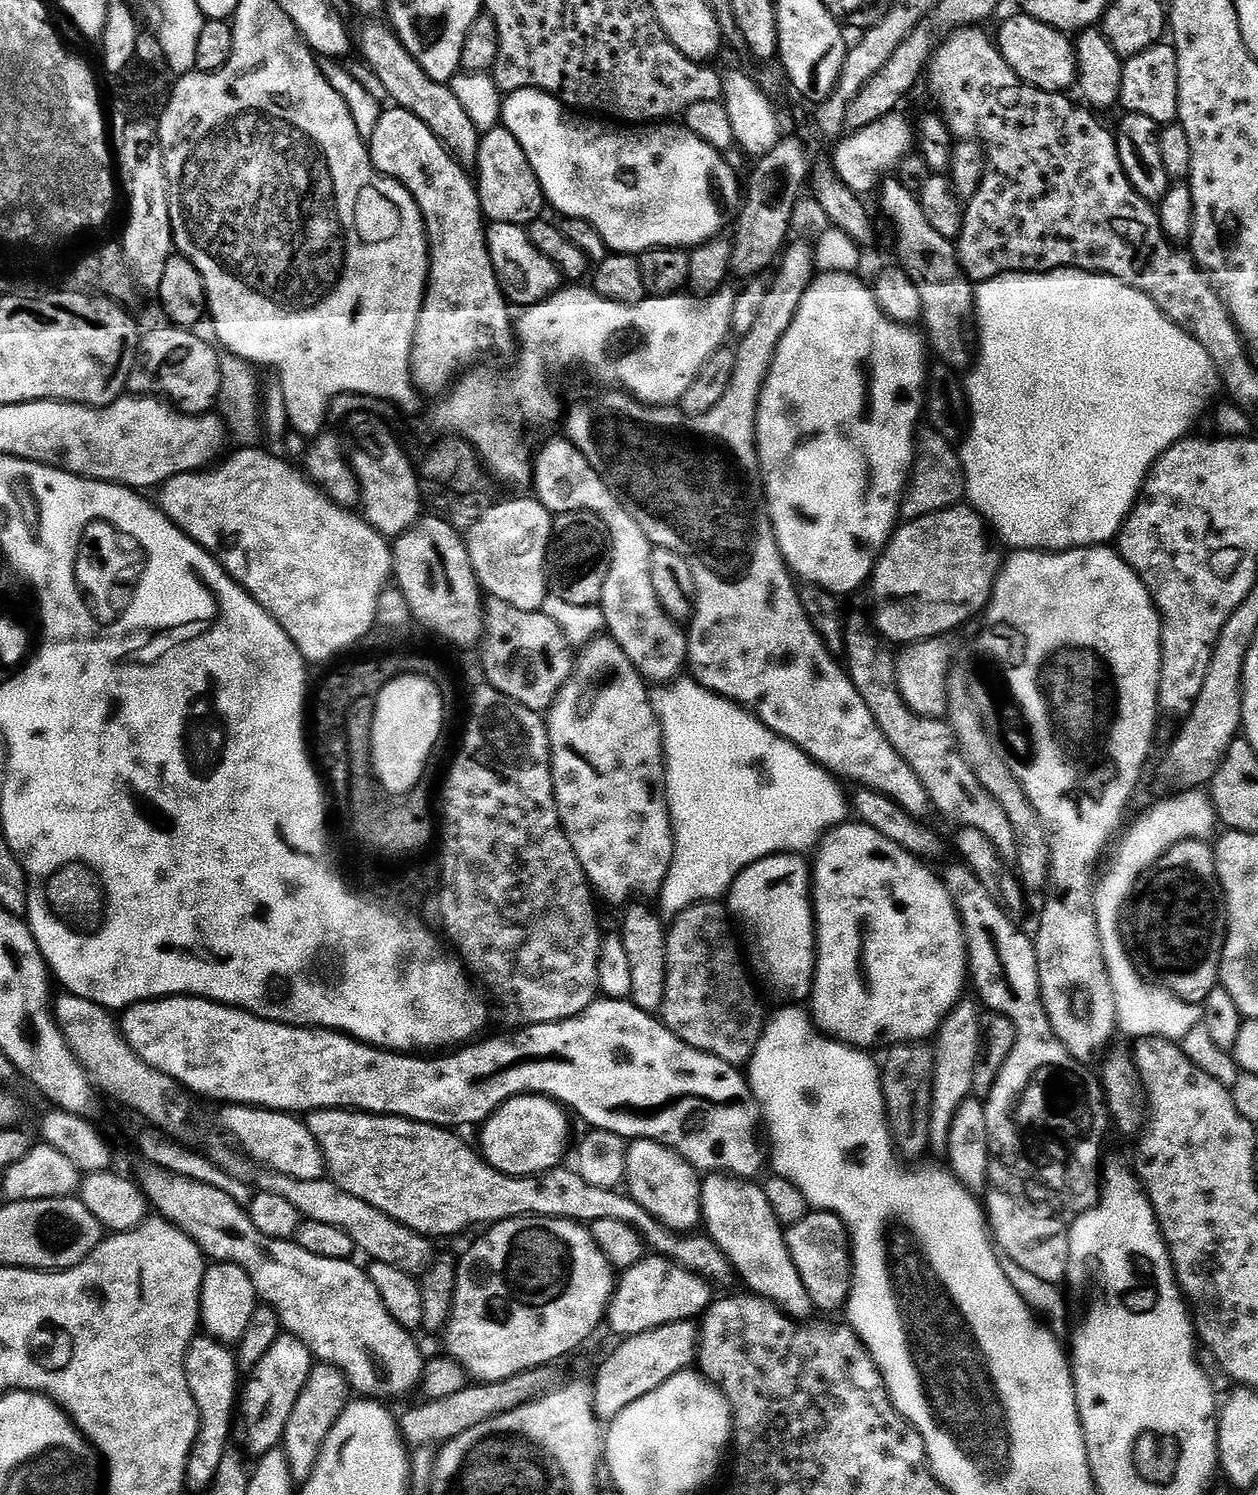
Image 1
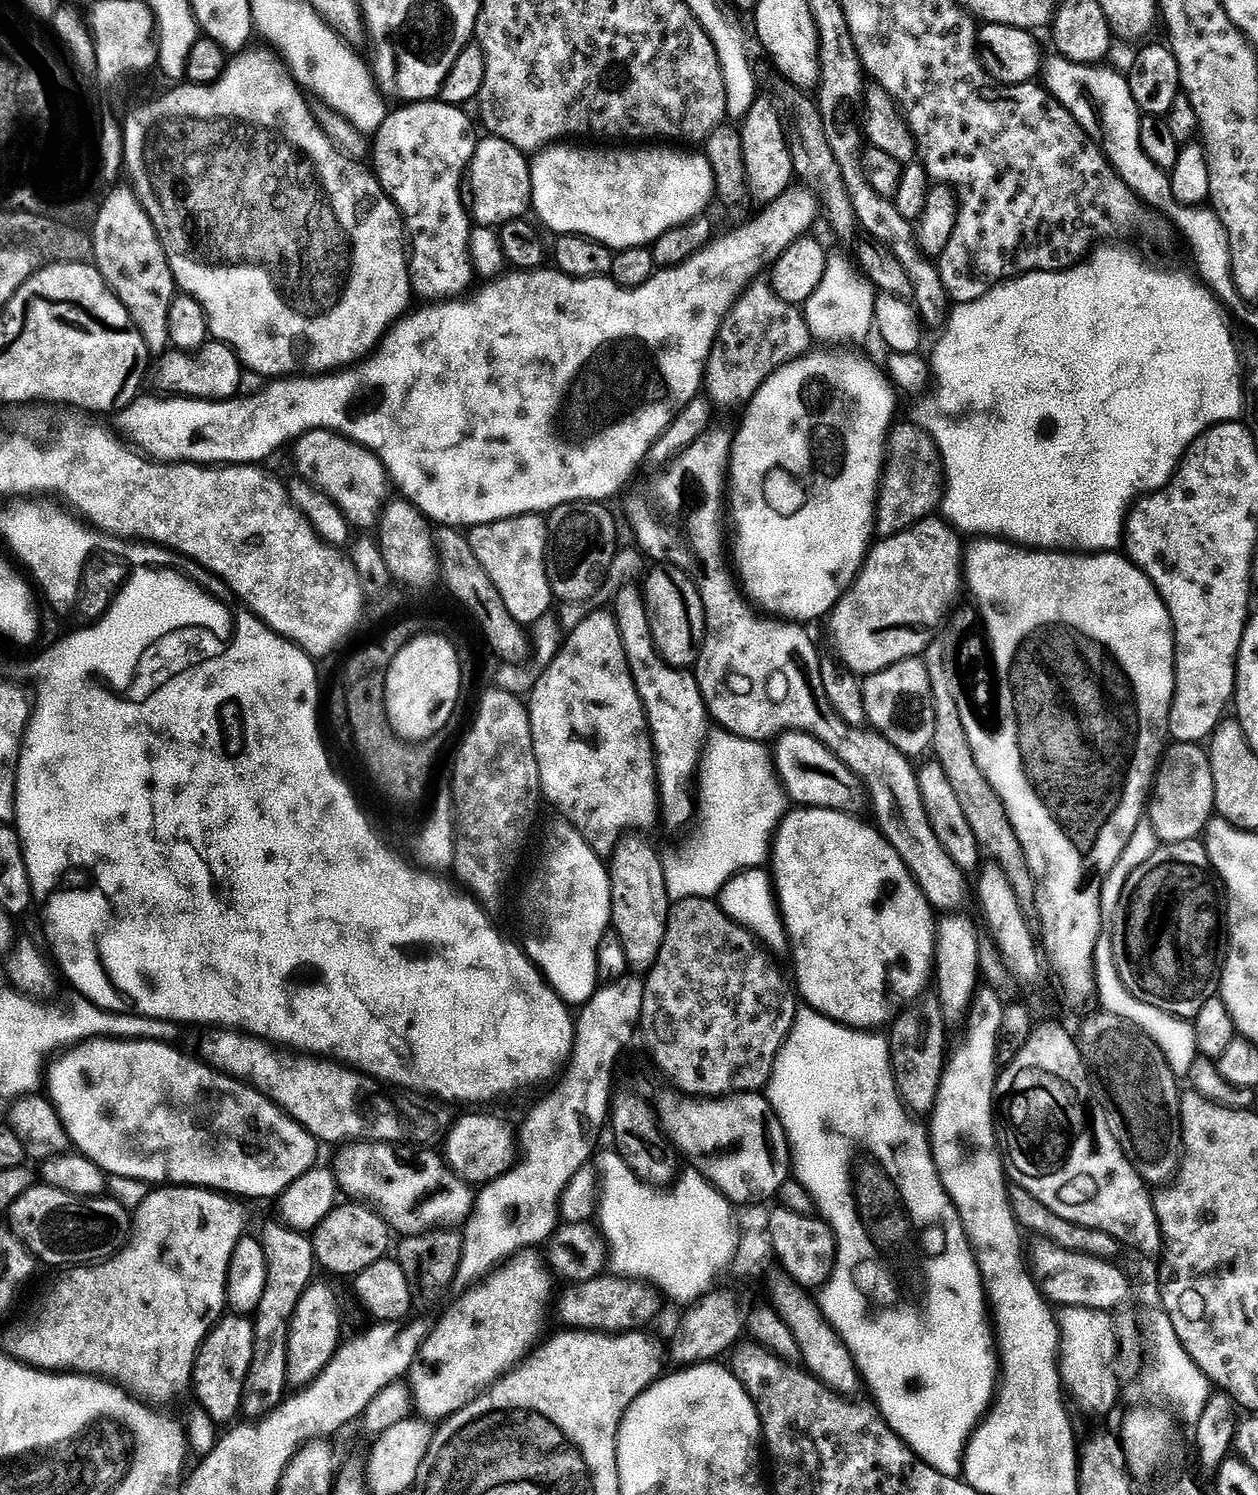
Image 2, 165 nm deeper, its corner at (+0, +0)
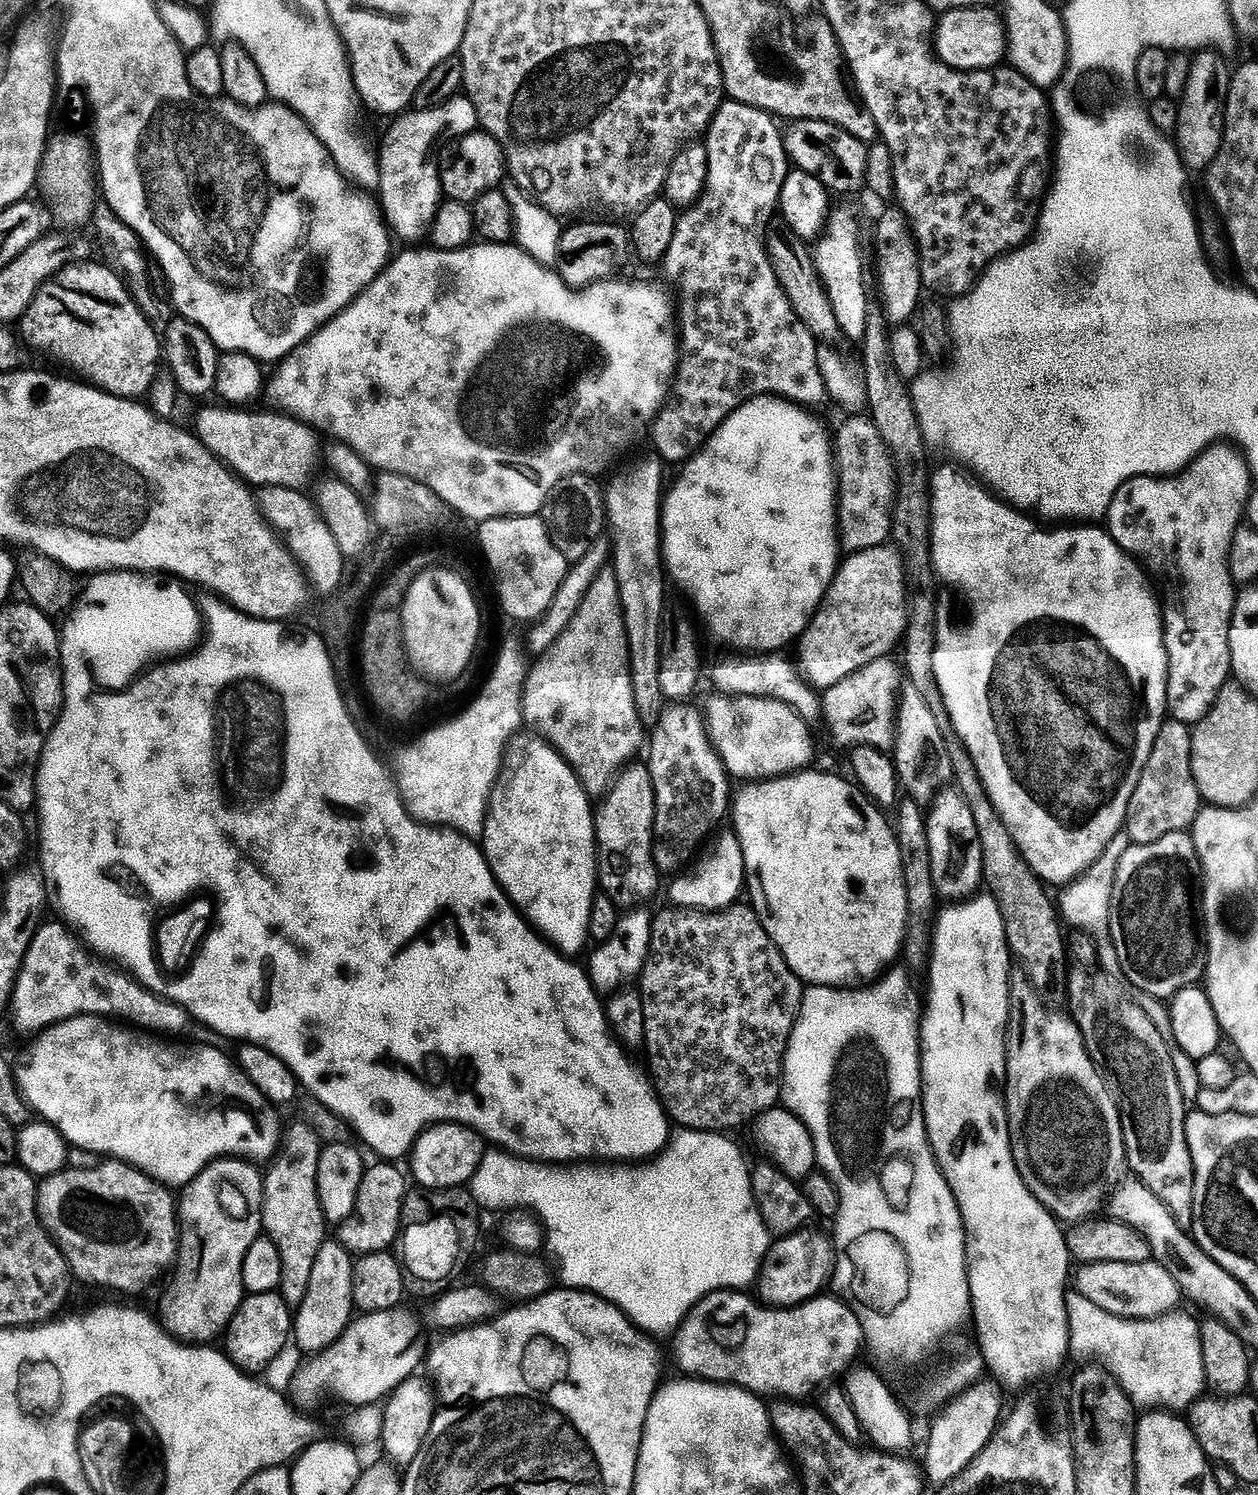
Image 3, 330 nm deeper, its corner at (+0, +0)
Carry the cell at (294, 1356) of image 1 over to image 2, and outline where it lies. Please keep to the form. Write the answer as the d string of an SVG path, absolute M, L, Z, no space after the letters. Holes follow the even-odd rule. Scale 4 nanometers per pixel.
M313 1282L302 1294L290 1326L288 1339L288 1378L293 1385L307 1386L331 1362L342 1344L340 1338L340 1300L328 1284Z

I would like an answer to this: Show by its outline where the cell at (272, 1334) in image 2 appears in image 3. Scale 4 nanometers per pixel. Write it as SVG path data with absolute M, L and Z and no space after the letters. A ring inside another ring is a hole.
M296 1124L288 1132L284 1158L264 1176L264 1211L262 1213L262 1232L267 1239L278 1246L278 1254L282 1254L282 1282L279 1293L284 1297L289 1308L295 1310L306 1298L306 1290L310 1286L310 1274L314 1271L314 1262L318 1258L318 1250L326 1243L330 1224L323 1214L322 1202L318 1190L318 1166L322 1149L322 1141L308 1124Z

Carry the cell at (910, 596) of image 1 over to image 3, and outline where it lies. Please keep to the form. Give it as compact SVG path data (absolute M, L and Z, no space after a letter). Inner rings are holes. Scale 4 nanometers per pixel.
M890 547L853 551L849 560L847 557L839 565L836 579L828 587L823 604L816 609L798 644L799 663L813 689L832 688L901 647L908 630L910 591L904 581L904 560Z

